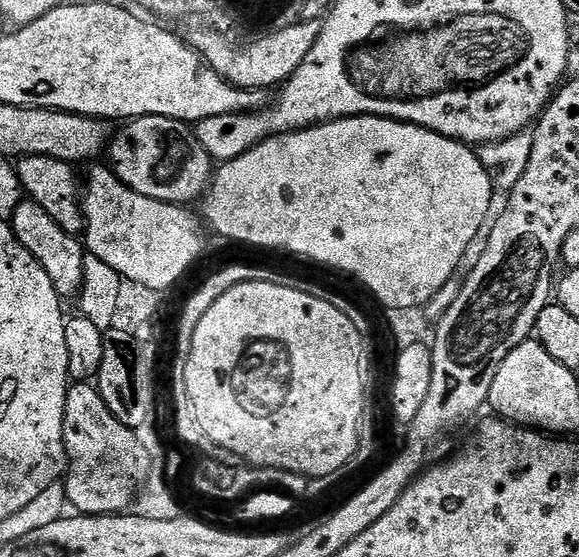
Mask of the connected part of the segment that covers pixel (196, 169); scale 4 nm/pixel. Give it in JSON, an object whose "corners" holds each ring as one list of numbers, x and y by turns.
{"corners":[[144,116,123,126,126,127,119,134,117,131,108,143,108,165,128,188,140,192,140,196,152,196,152,200,179,204,197,203,209,190,212,159,187,123,164,116]]}

